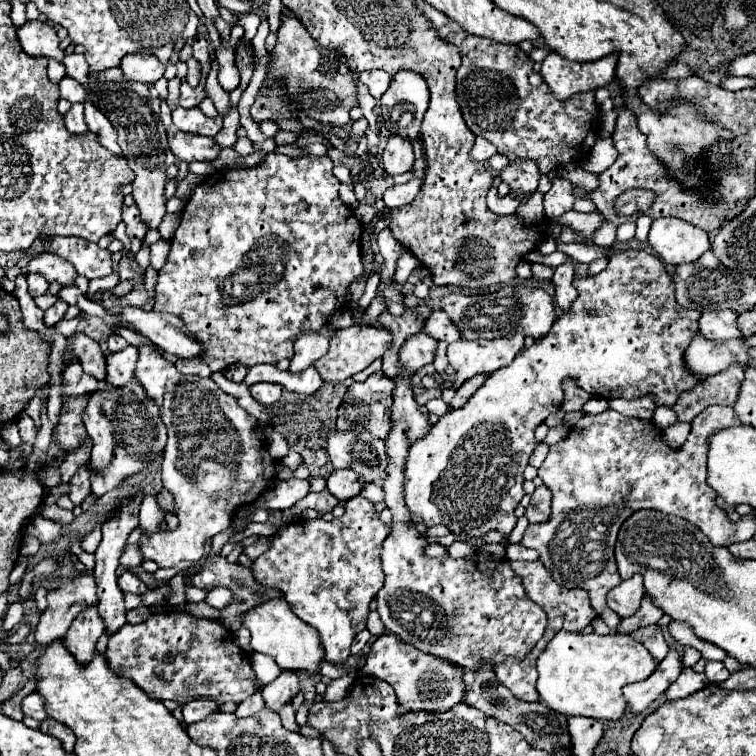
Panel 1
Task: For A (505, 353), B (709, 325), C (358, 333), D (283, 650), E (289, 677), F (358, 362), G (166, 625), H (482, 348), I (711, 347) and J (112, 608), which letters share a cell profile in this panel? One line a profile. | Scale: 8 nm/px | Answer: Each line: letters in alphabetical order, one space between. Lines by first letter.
A H
B
C F
D
E
G
I
J

